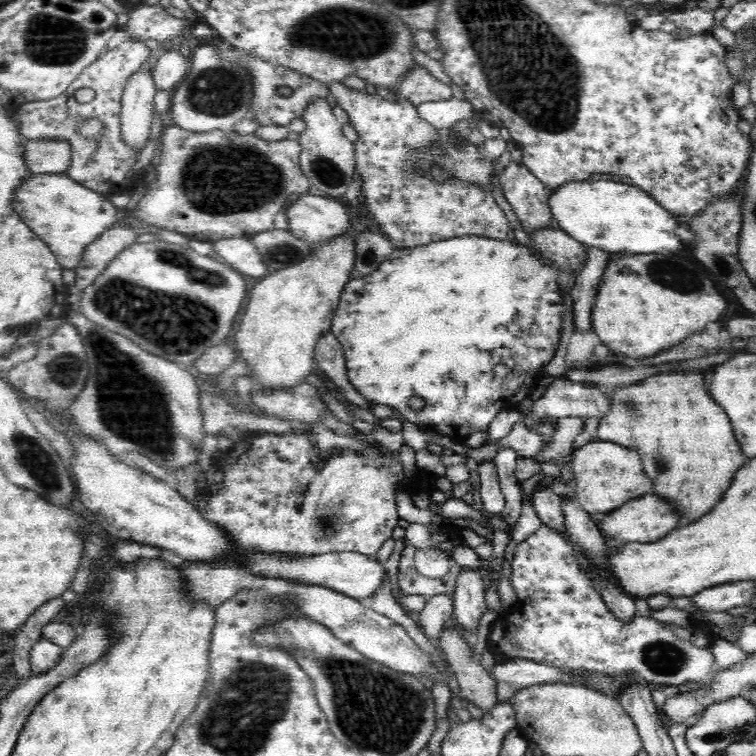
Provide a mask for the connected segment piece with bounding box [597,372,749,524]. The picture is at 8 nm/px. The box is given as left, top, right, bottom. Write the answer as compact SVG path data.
M670 372L670 374L659 374L648 379L640 380L638 384L632 384L623 386L622 388L612 389L610 392L613 404L610 411L599 420L597 426L597 440L610 441L627 449L636 451L644 464L644 470L646 470L646 476L652 480L652 486L654 486L654 494L662 494L662 498L674 498L674 502L678 502L680 512L686 514L680 522L682 524L690 523L690 520L694 521L696 518L702 518L706 514L706 510L712 510L716 504L718 504L718 498L722 498L722 494L728 490L733 482L734 476L737 474L741 466L744 466L749 458L742 452L740 444L738 444L737 438L733 434L732 425L724 408L721 404L718 404L714 400L711 394L708 394L704 390L704 378L696 372Z

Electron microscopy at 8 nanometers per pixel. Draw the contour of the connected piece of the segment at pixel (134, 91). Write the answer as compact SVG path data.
M139 68L126 82L121 98L123 140L138 153L150 140L156 92L152 72Z

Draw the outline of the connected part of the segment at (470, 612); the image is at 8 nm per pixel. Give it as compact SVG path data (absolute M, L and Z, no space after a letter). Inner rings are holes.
M466 567L460 568L460 574L456 578L456 588L454 588L454 613L452 619L456 626L461 629L477 630L478 622L487 611L484 600L487 586L482 579L481 571L474 571Z

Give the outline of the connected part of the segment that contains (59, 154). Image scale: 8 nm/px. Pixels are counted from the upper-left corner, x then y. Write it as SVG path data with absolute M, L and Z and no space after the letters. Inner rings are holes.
M26 140L24 163L33 174L65 174L70 168L70 144L56 140Z

